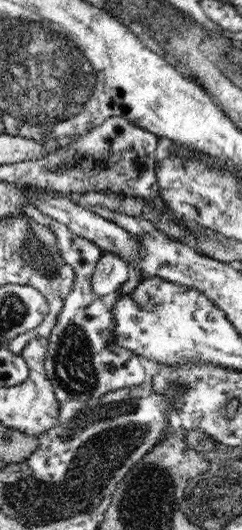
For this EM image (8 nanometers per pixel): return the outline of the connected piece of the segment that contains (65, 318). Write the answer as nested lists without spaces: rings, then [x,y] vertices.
[[[52,220],[47,227],[56,235],[56,246],[60,249],[64,262],[70,265],[75,273],[72,292],[65,299],[57,324],[48,337],[48,352],[43,365],[47,379],[52,382],[56,398],[60,402],[76,400],[83,403],[91,397],[100,397],[114,390],[143,383],[146,375],[138,356],[114,341],[116,333],[111,306],[113,300],[119,299],[121,295],[133,293],[140,280],[147,276],[138,269],[138,265],[132,263],[136,276],[126,279],[116,295],[105,299],[95,297],[91,291],[91,282],[96,264],[100,261],[101,247],[72,233],[58,221]]]

